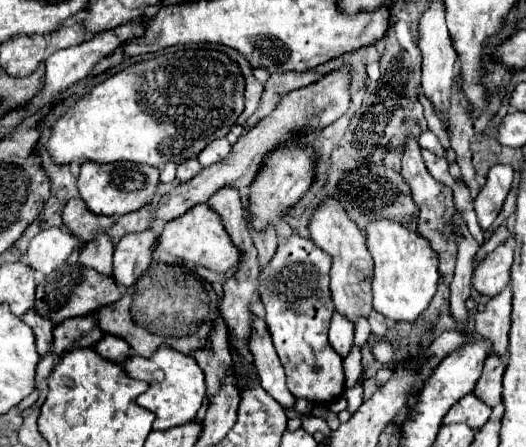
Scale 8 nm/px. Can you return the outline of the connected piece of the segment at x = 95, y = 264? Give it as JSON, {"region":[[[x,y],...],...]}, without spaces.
{"region":[[[107,234],[95,236],[91,242],[87,242],[81,248],[79,264],[97,270],[101,276],[107,276],[113,272],[113,244],[107,238]]]}

